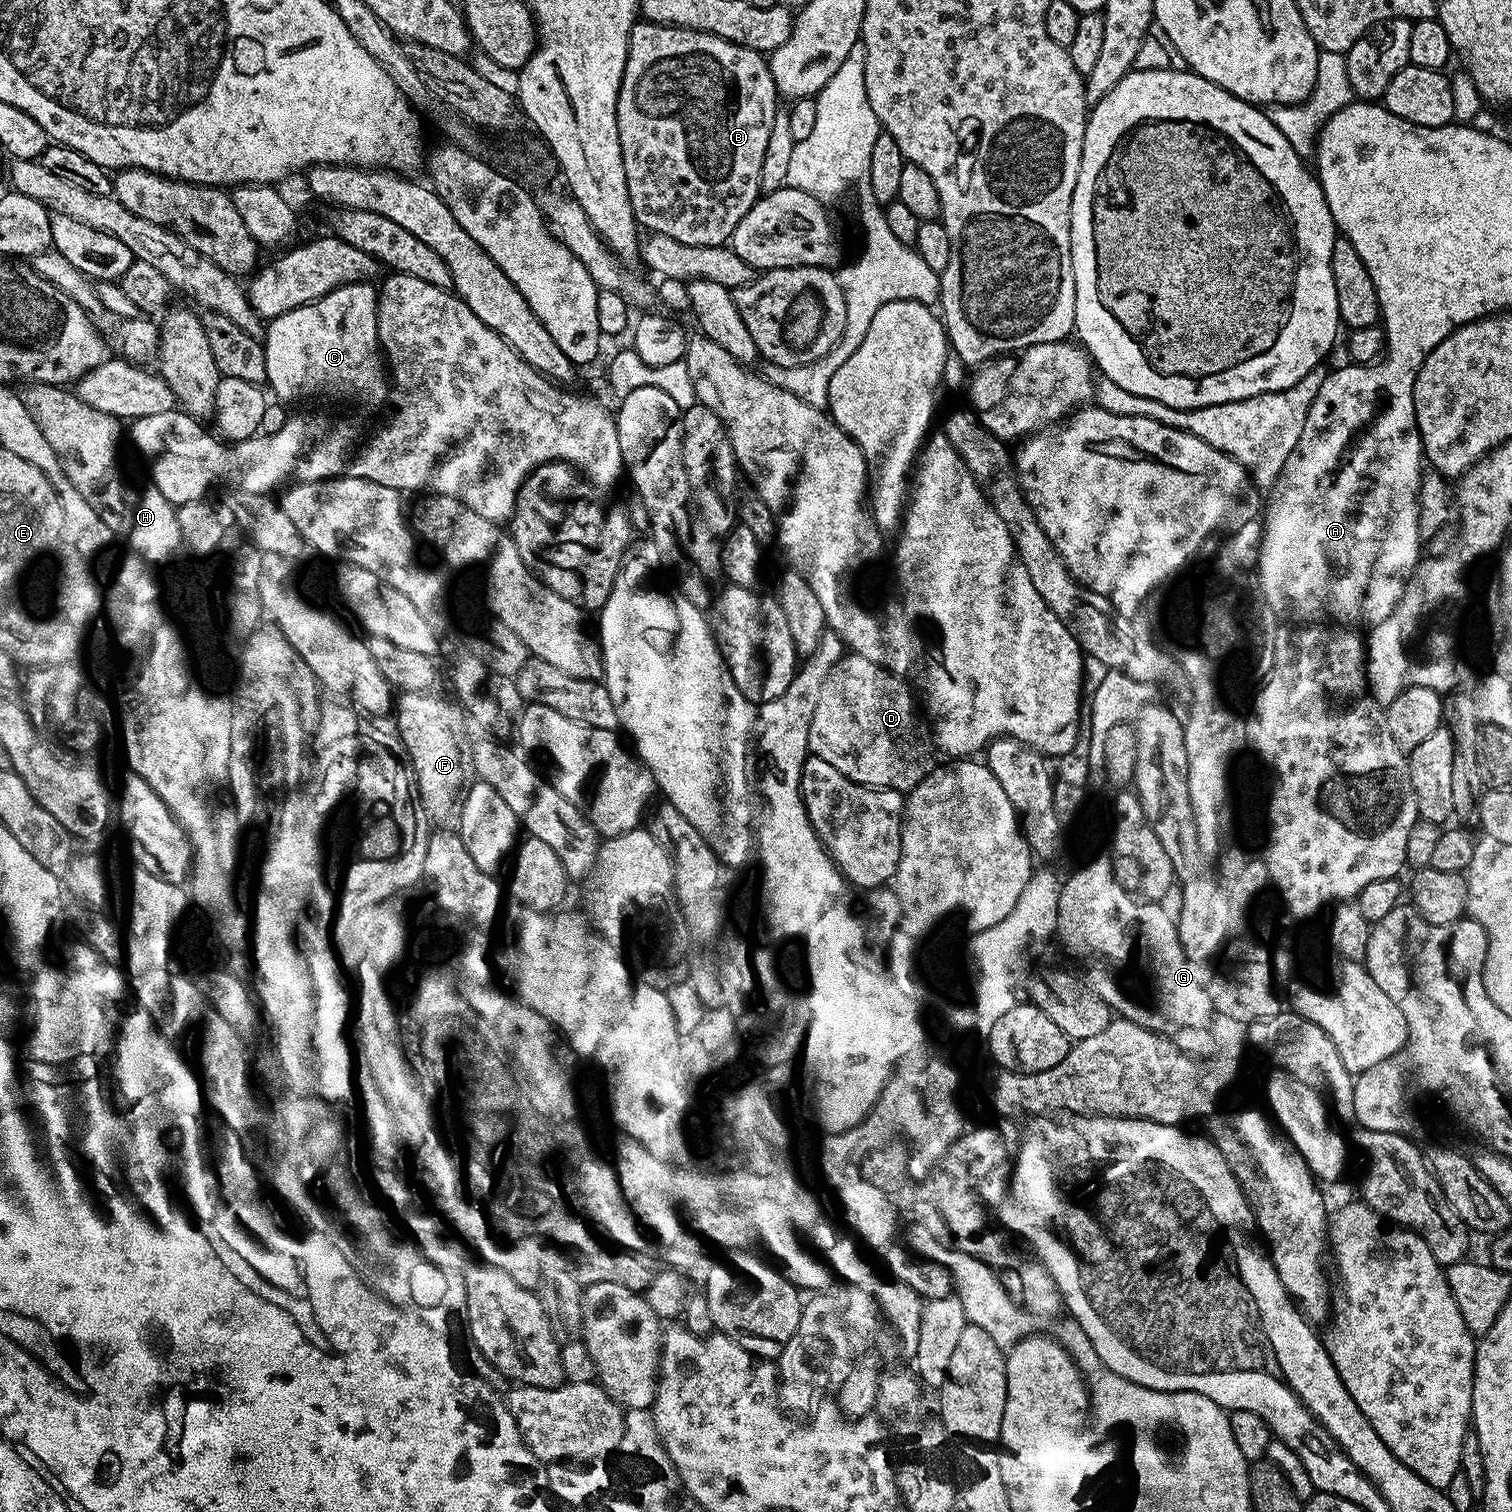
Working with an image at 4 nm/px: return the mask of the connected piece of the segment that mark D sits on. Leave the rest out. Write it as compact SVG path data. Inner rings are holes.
M845 654L828 677L820 704L816 708L814 732L818 740L824 743L825 750L829 752L827 755L835 761L839 771L849 772L853 781L865 786L875 786L877 789L911 790L921 784L932 773L932 769L937 767L938 760L932 757L933 729L924 728L925 717L922 712L920 717L916 700L904 683L901 677L878 666L878 662L870 662L870 658L855 654Z

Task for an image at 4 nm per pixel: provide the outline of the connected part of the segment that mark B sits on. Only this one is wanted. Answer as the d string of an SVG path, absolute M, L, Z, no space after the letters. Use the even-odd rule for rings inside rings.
M637 22L628 39L626 70L622 74L618 94L618 138L622 146L622 166L626 166L626 186L630 190L630 206L636 215L636 223L649 233L665 235L688 246L720 246L731 241L738 222L756 205L762 193L762 158L766 158L766 142L770 142L770 130L778 111L776 83L768 69L765 53L756 52L741 44L718 38L709 32L689 28L675 28L672 24Z

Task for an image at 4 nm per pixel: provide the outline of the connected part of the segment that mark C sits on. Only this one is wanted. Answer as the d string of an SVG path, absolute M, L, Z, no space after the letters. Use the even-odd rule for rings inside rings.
M375 283L343 284L322 298L303 304L278 318L267 321L262 336L266 354L266 384L277 401L300 400L303 396L337 396L340 400L361 400L364 404L383 405L388 399L390 380L378 338Z

